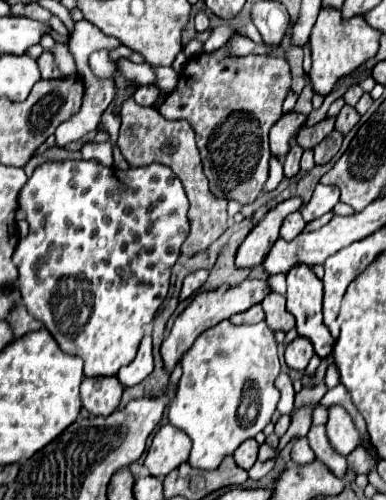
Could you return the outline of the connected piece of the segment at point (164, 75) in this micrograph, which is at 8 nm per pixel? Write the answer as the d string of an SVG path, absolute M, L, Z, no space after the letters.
M161 67L161 69L155 69L157 73L157 87L163 95L169 95L175 91L177 87L177 81L179 81L179 75L171 69L171 67Z

